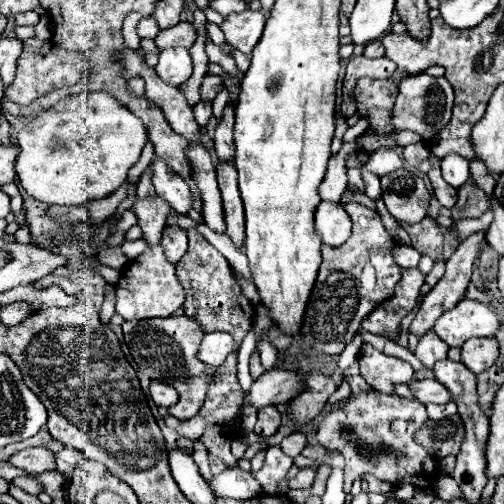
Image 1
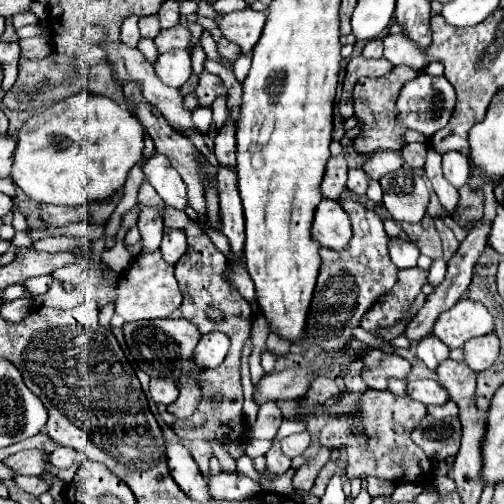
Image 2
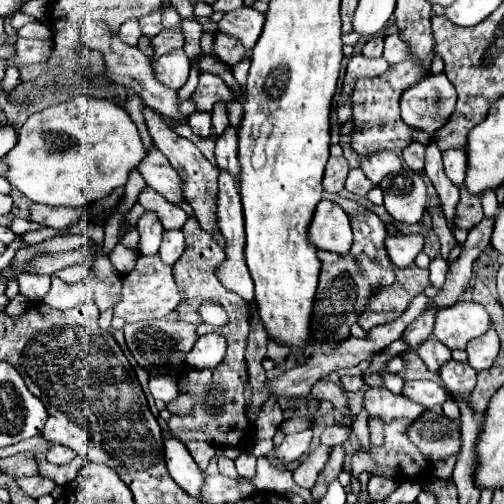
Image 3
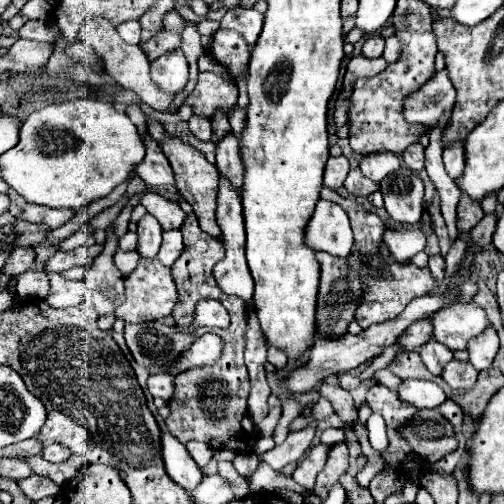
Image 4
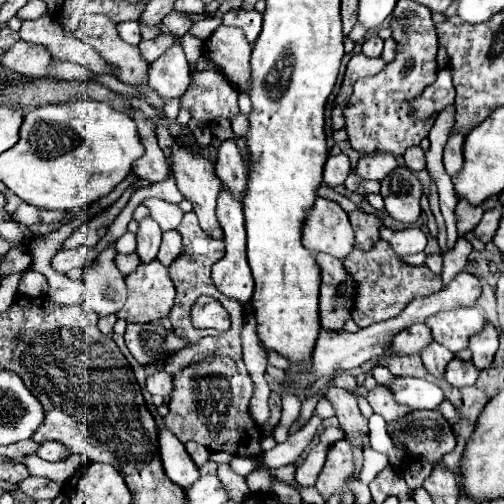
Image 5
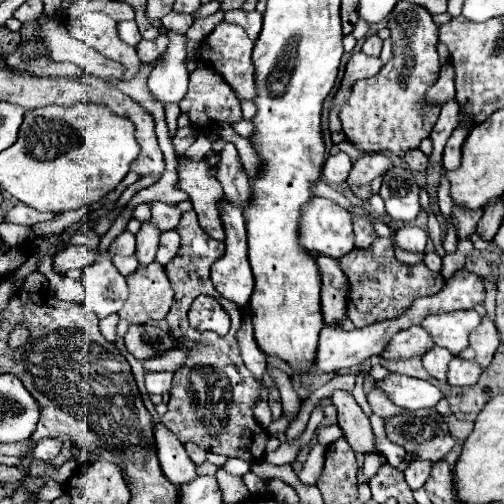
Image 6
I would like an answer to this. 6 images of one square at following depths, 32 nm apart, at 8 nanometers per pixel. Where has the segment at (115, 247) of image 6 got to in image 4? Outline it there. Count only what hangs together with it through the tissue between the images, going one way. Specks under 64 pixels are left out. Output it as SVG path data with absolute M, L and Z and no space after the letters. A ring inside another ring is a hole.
M126 232L120 240L118 240L118 248L124 250L124 252L130 252L130 250L136 250L136 232Z

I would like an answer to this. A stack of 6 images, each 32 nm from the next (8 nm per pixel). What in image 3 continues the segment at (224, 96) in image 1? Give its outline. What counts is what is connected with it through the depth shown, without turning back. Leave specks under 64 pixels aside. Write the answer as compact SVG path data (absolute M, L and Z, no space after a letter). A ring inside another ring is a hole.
M216 104L214 112L212 112L212 126L216 136L220 136L224 132L224 128L228 128L228 114L226 114L226 106L224 104Z

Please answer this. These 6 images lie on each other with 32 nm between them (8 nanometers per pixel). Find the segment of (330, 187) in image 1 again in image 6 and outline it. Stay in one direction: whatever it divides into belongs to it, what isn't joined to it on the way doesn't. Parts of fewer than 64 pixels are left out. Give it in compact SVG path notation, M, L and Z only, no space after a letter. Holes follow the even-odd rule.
M338 152L334 156L329 156L328 160L324 162L324 170L322 172L324 172L324 178L326 178L328 184L338 186L338 184L346 182L346 176L348 176L350 168L352 168L352 162L350 162L348 154Z

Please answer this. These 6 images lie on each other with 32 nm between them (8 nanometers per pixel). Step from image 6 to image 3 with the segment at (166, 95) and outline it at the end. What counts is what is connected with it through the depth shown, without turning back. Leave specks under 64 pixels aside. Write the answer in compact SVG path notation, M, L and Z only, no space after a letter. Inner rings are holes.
M172 50L172 52L162 54L160 58L152 60L152 70L154 70L154 78L162 86L178 92L188 80L190 60L186 58L184 50Z

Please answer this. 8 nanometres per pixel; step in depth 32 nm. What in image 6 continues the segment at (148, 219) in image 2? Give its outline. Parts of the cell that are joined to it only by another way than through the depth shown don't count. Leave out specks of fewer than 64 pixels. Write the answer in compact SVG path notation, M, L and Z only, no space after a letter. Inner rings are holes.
M144 222L140 232L136 234L136 254L134 254L140 266L148 266L150 262L154 262L158 238L160 238L160 232L150 222Z

